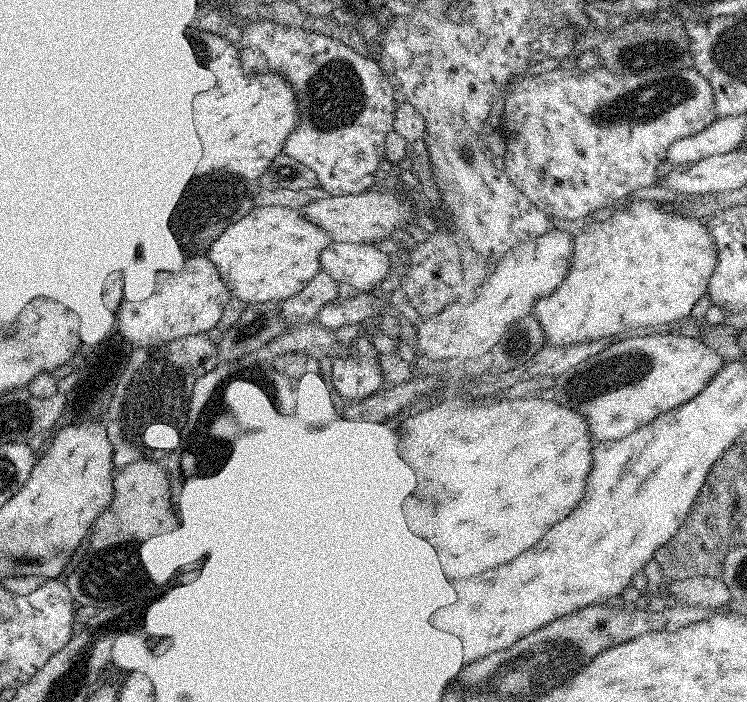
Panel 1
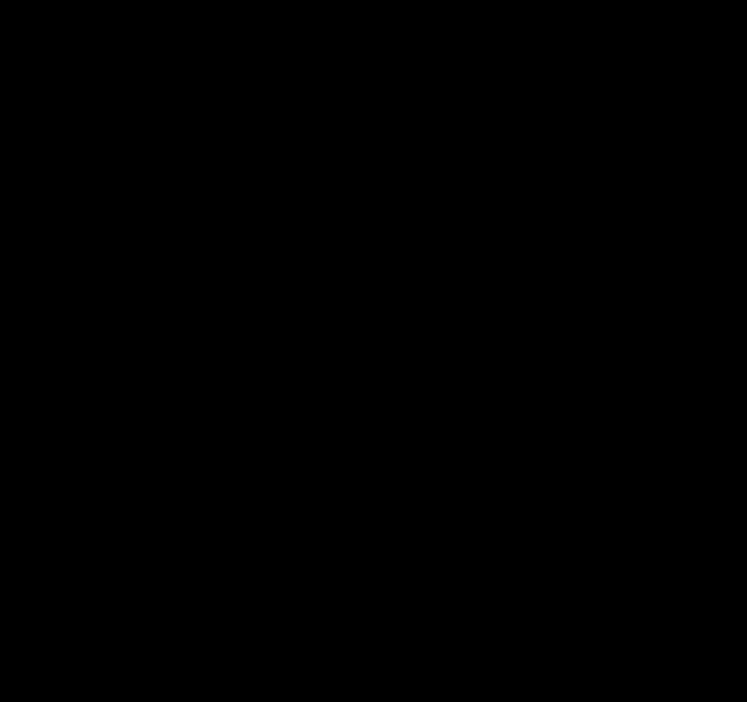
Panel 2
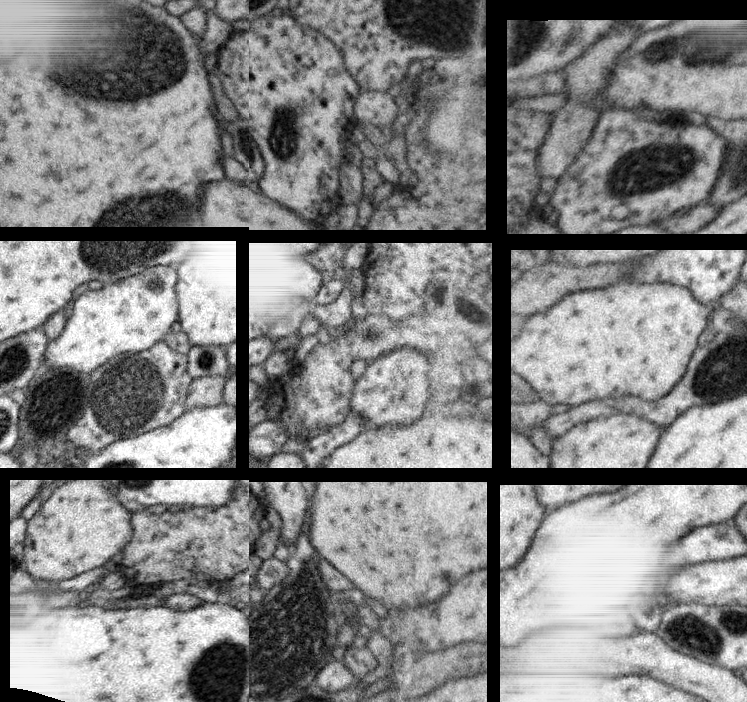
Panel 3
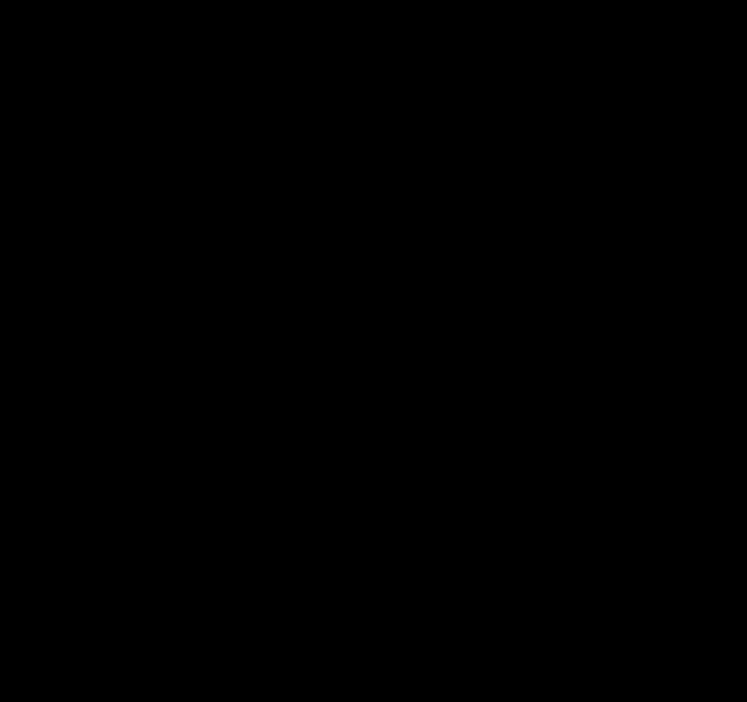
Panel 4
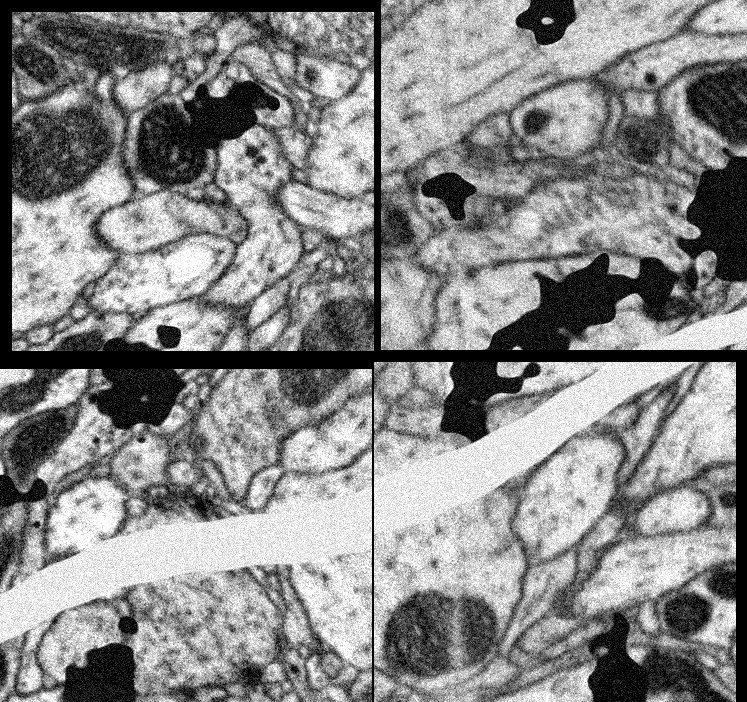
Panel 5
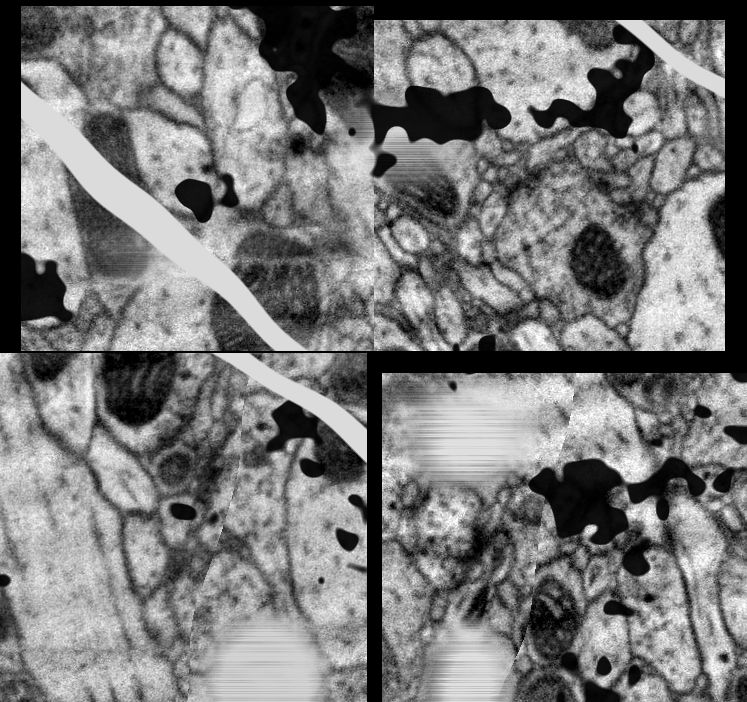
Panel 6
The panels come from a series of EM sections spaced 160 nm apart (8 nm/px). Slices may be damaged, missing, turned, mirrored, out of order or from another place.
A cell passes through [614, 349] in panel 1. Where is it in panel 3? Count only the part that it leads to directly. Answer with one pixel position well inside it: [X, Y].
[612, 454]

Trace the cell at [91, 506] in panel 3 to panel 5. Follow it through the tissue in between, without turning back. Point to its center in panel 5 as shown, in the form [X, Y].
[87, 634]

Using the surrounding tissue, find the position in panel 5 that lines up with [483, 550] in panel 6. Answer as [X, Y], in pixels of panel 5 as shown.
[222, 86]

